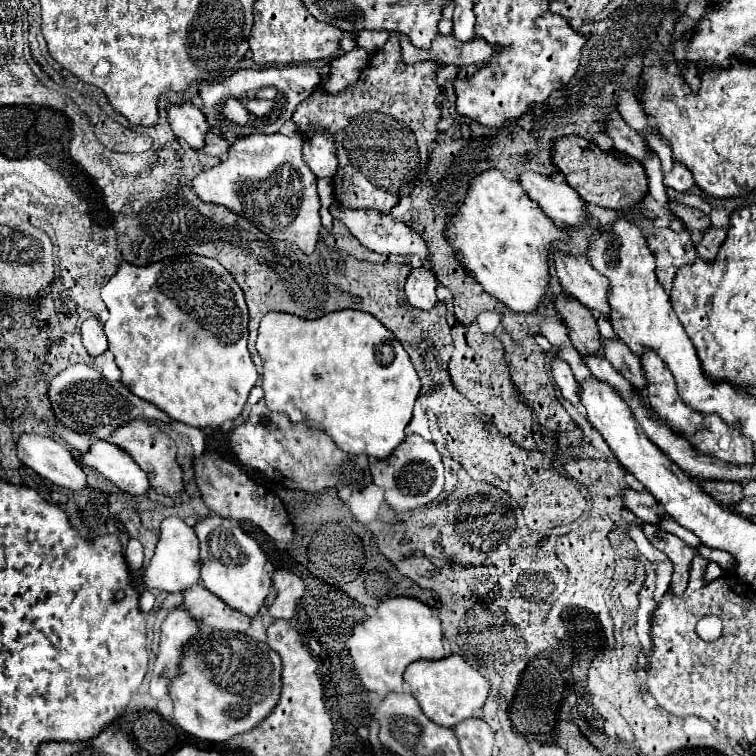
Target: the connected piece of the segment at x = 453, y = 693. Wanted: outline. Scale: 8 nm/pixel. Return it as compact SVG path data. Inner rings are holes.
M450 654L440 660L416 660L404 672L404 682L410 694L418 700L424 714L440 726L456 726L458 722L472 718L474 710L480 710L490 694L490 682L472 666L464 662L460 654Z

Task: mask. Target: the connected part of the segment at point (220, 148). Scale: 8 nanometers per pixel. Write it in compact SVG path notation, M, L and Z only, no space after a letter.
M208 132L208 142L206 142L206 146L204 146L204 152L206 152L206 154L222 158L222 156L226 156L228 148L230 148L230 142L228 142L224 136L218 136L218 134Z

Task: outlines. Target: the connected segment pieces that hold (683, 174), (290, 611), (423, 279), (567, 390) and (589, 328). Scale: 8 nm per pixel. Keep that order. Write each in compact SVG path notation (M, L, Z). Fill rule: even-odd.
M674 162L674 168L664 176L664 184L674 188L676 192L688 192L694 186L694 178L684 164Z
M275 570L272 573L272 588L276 590L276 598L270 604L268 612L272 614L272 618L290 620L294 616L298 600L304 594L302 580L288 570Z
M412 268L406 280L406 298L414 308L432 310L436 300L436 276L430 268Z
M554 358L554 360L552 360L552 374L554 374L556 384L558 384L560 390L562 390L562 396L564 396L570 404L574 404L576 408L580 408L580 406L582 406L582 402L580 402L580 386L578 386L578 382L576 382L576 378L574 378L570 366L568 366L566 362Z
M558 296L554 300L554 304L556 304L556 310L562 316L566 328L568 328L574 348L582 356L598 354L602 348L602 342L600 342L598 324L596 324L596 318L592 316L592 312L588 308L580 306L580 302L566 298L566 296Z

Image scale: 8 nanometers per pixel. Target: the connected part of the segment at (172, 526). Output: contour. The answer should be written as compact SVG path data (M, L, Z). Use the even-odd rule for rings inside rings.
M170 516L162 522L160 540L156 546L156 554L150 566L144 572L146 588L156 588L162 592L182 592L200 580L200 560L198 560L198 538L194 528L190 528L182 518Z

